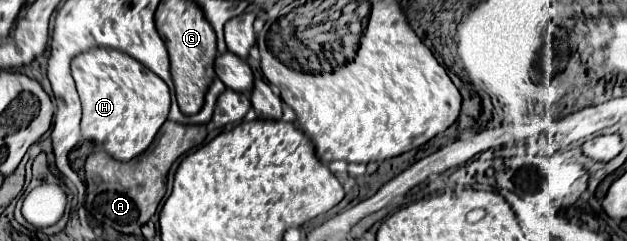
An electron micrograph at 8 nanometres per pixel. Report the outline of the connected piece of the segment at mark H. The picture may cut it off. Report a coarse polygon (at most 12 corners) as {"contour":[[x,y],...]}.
{"contour":[[117,49],[71,63],[81,137],[113,159],[143,153],[169,87]]}

